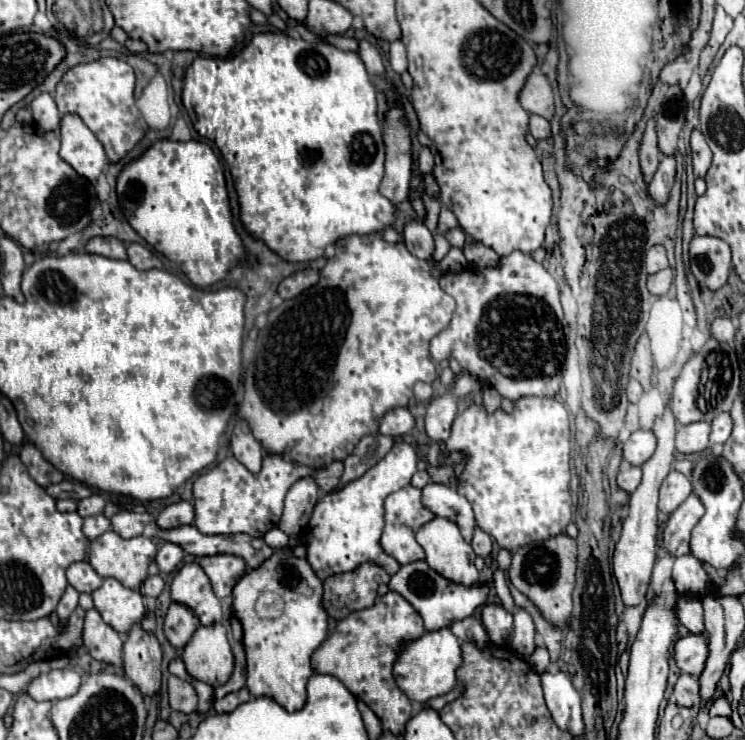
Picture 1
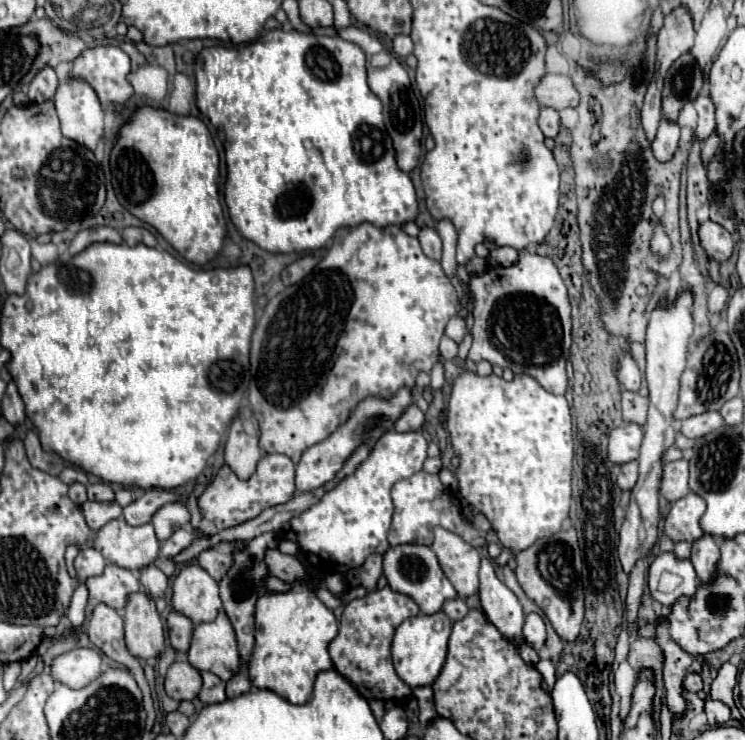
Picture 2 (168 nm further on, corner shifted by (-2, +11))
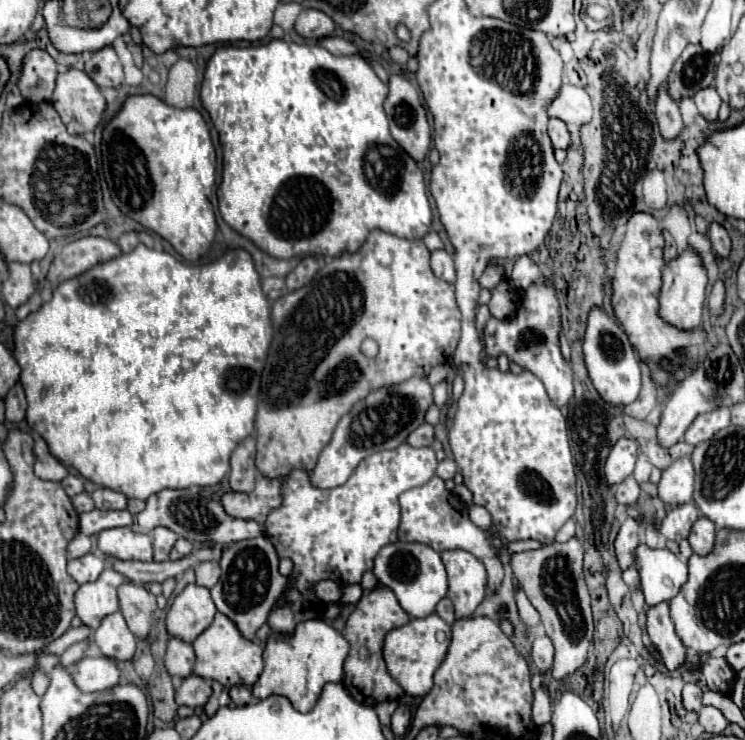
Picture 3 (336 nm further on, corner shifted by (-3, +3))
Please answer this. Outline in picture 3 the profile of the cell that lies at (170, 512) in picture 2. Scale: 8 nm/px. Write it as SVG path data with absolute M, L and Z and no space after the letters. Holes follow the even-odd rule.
M156 527L152 531L152 539L154 539L154 561L168 561L168 553L178 539L176 533L172 533L166 527Z

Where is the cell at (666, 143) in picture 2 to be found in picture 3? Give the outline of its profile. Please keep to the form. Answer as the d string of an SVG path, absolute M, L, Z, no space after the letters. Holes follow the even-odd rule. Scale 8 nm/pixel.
M666 83L660 85L660 89L656 93L656 119L660 125L660 133L664 137L676 137L684 127L680 109L678 109L678 101L672 101Z

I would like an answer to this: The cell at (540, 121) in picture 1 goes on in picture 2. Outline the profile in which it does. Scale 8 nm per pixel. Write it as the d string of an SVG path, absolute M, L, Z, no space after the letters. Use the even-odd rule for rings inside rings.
M543 107L539 113L539 127L545 137L557 137L559 133L559 113L555 109Z

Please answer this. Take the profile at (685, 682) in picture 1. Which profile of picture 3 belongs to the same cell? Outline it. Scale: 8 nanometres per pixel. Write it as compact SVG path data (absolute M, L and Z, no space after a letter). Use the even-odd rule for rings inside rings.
M686 683L682 691L682 703L688 711L700 711L702 709L702 687L696 683Z

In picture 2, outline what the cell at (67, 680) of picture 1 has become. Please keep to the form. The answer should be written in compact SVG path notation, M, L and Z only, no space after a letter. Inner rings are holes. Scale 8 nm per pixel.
M73 649L51 661L49 675L71 689L81 689L95 677L99 677L101 669L101 657L97 655L97 651Z

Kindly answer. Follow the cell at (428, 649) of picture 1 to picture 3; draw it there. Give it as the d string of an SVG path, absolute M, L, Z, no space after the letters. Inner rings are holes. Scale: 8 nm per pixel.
M432 613L422 619L410 619L406 625L386 633L382 655L386 661L388 673L406 691L406 695L424 697L432 689L432 677L440 667L440 663L444 661L450 645L450 631L452 627L446 621L442 621L436 613Z

